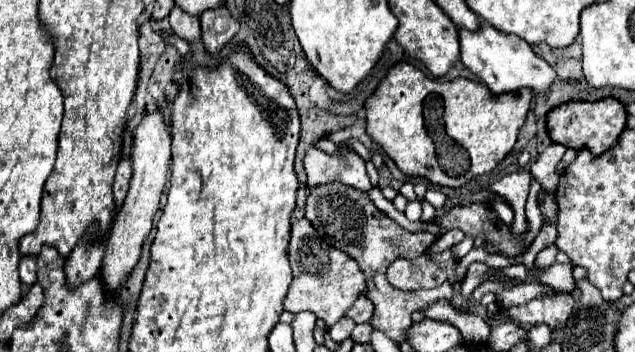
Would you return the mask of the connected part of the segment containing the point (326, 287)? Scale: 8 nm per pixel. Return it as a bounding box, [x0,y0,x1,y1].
[283,220,367,326]

